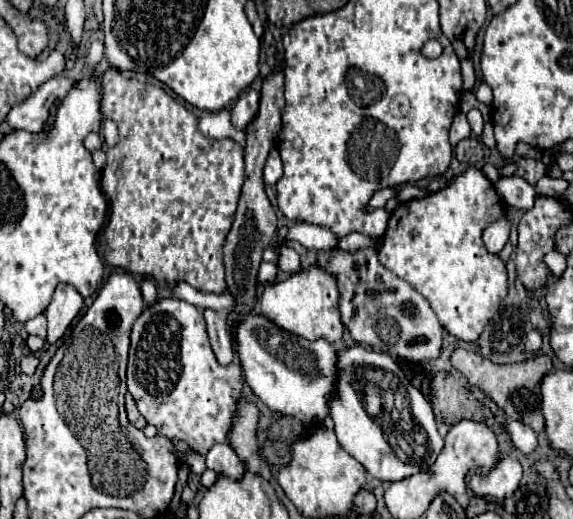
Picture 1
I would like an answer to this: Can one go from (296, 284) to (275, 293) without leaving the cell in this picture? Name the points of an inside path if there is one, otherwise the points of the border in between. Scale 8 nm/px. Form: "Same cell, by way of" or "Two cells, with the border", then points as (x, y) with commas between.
Same cell, by way of (288, 293)

